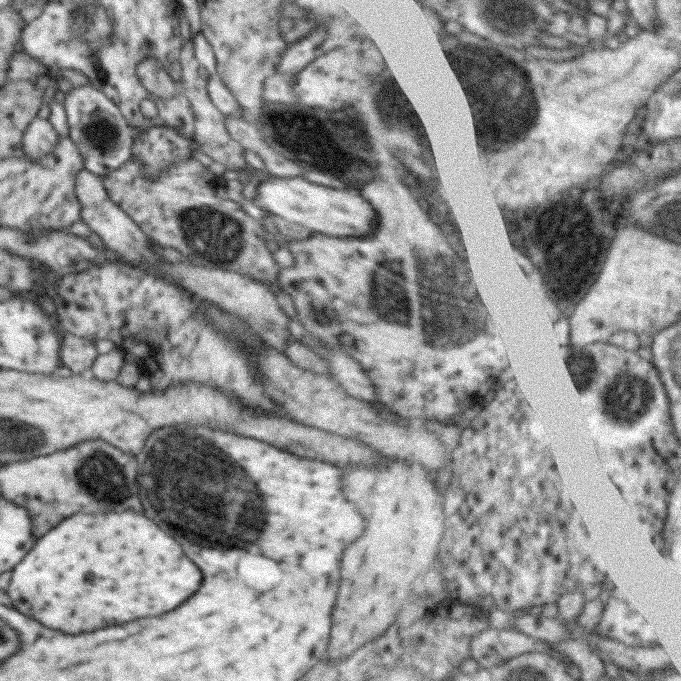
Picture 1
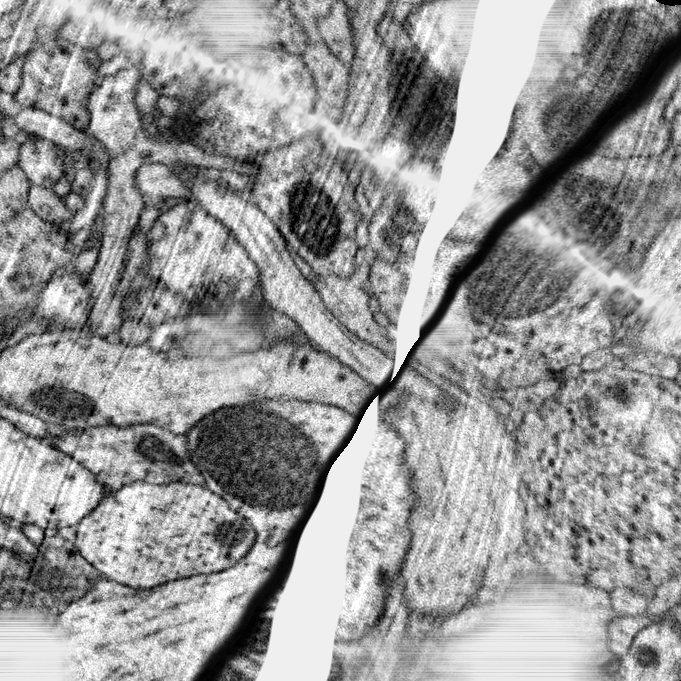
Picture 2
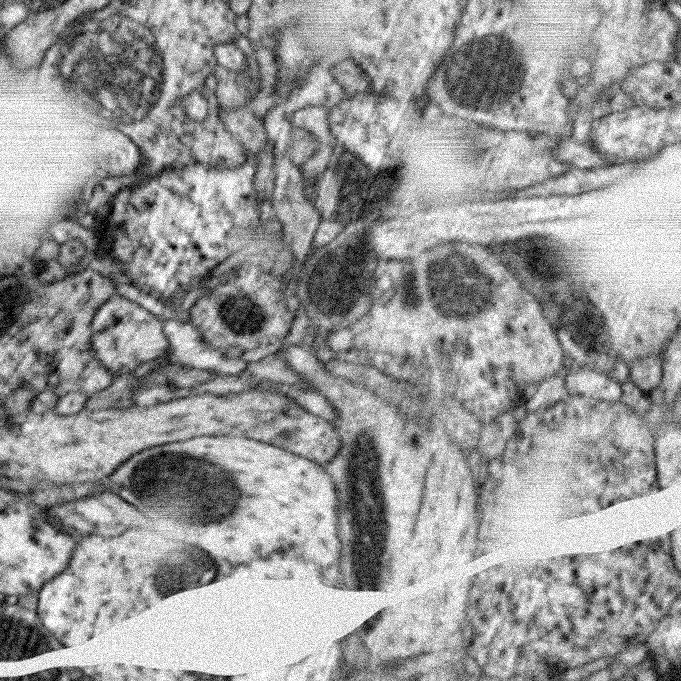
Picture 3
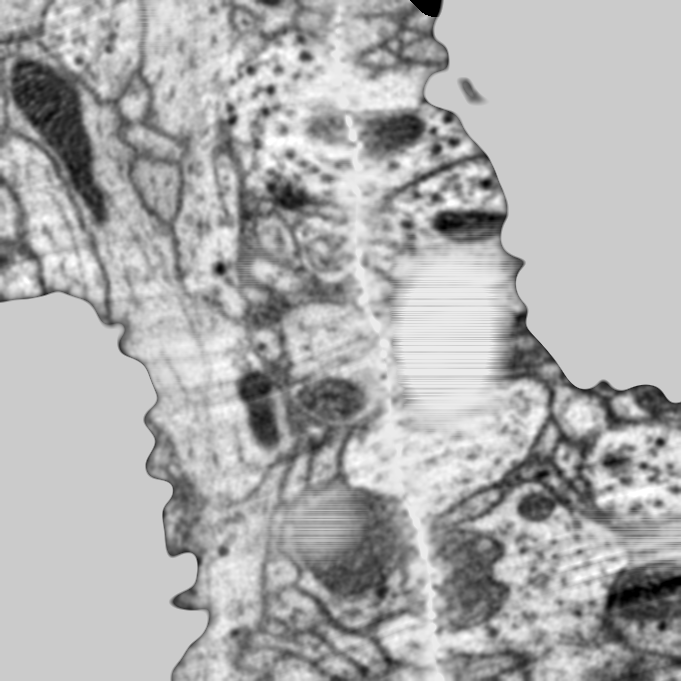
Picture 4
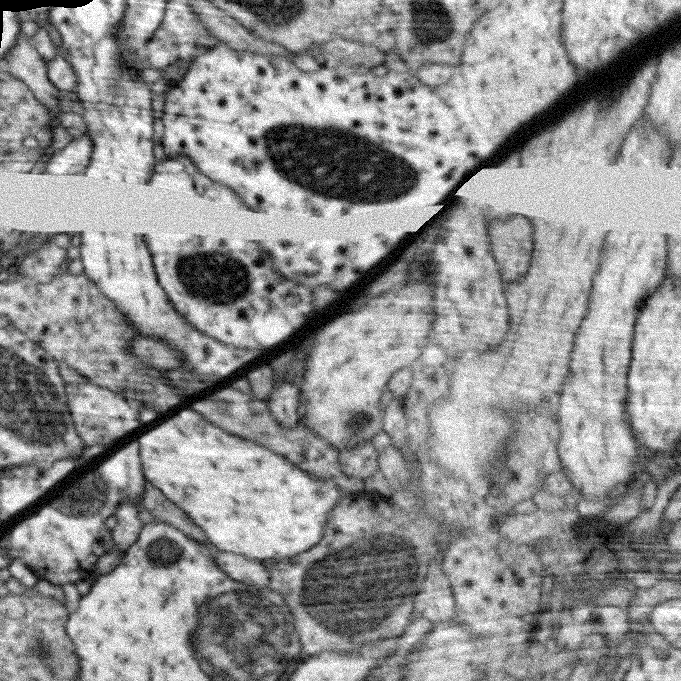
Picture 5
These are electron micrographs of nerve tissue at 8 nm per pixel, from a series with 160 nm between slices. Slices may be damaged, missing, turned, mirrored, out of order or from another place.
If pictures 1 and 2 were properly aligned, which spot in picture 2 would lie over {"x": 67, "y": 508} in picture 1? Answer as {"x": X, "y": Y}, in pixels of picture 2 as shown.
{"x": 120, "y": 476}

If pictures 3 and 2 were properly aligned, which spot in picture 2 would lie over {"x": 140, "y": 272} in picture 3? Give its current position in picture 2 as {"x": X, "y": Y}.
{"x": 205, "y": 179}

